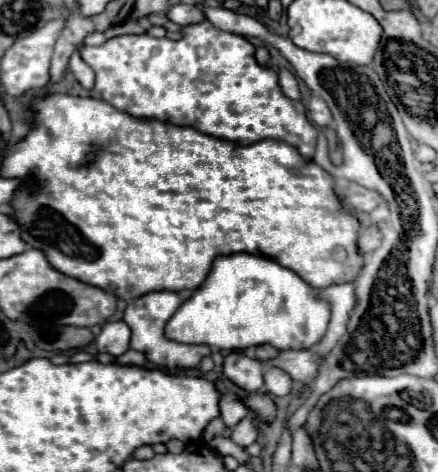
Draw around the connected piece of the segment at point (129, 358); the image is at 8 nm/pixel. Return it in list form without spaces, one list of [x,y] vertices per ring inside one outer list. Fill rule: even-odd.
[[[130,349],[130,351],[126,351],[124,355],[120,355],[120,357],[116,359],[116,363],[120,363],[120,365],[146,365],[146,359],[144,359],[142,353]]]

